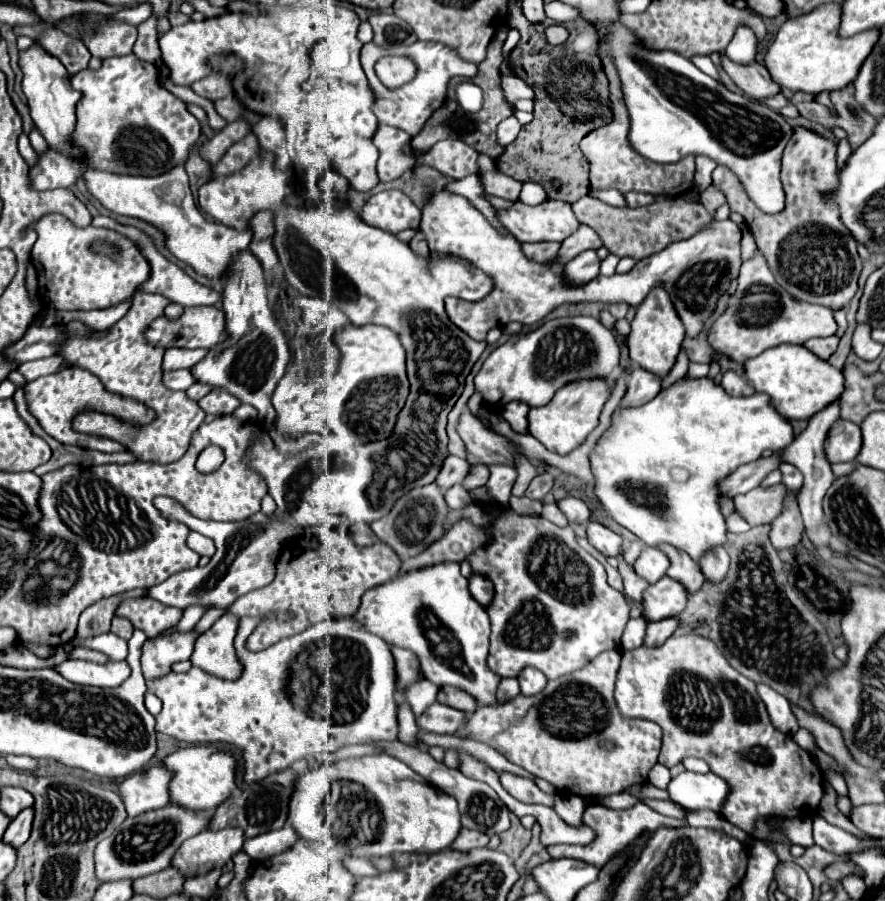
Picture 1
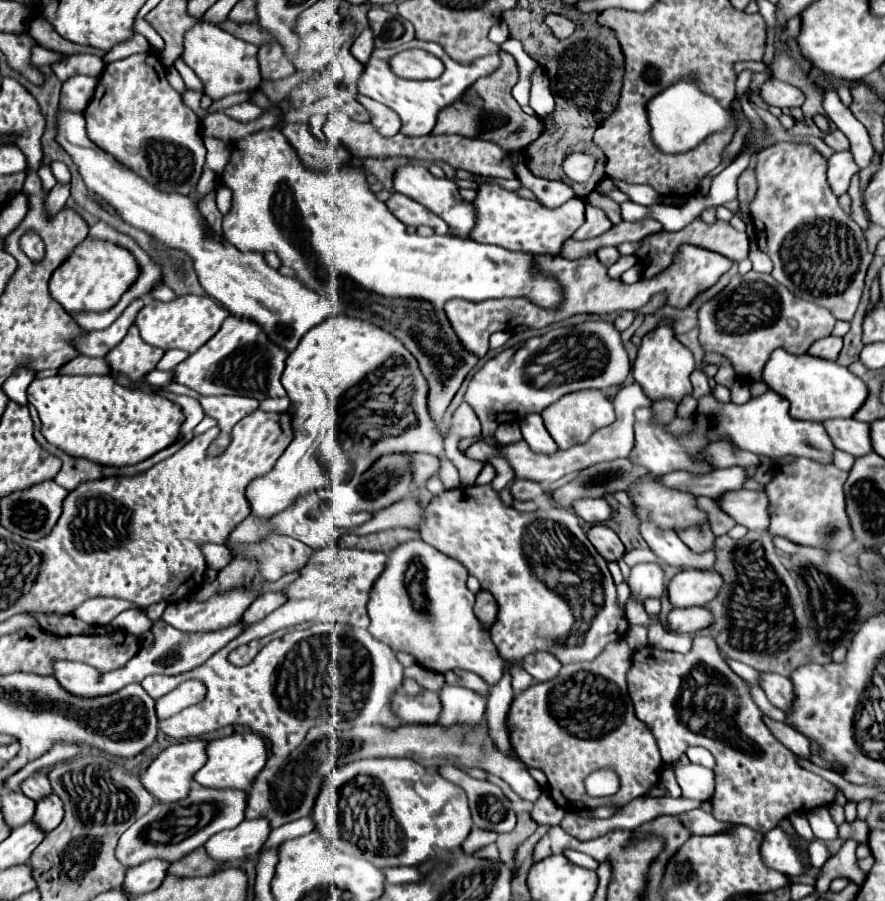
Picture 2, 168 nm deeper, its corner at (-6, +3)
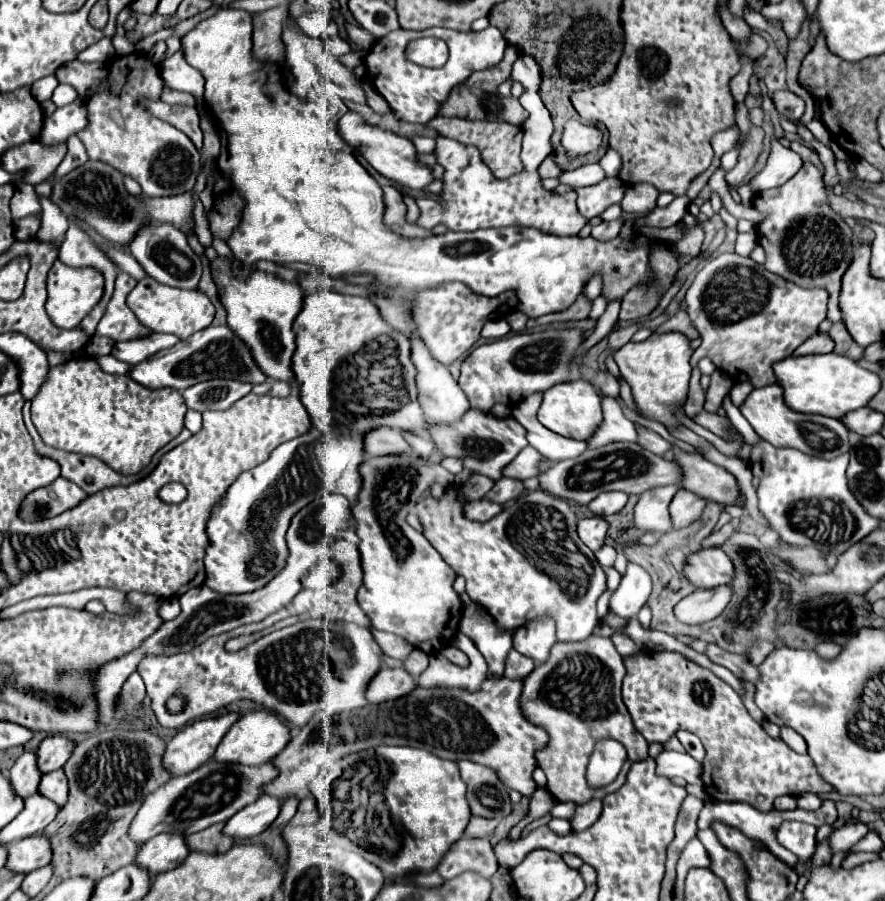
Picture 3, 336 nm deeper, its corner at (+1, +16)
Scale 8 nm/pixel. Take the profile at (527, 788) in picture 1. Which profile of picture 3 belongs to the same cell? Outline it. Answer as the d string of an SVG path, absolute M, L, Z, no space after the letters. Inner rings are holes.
M485 680L477 692L459 688L427 690L417 686L411 696L387 704L369 704L359 710L341 712L327 722L321 718L305 724L289 744L271 760L277 776L263 786L263 794L279 798L303 800L307 796L307 778L317 774L321 758L339 760L349 752L365 748L387 746L413 746L423 748L443 760L471 760L491 768L499 780L517 790L521 796L531 796L537 790L533 770L537 760L533 752L547 744L547 732L529 724L519 706L523 682L521 680Z

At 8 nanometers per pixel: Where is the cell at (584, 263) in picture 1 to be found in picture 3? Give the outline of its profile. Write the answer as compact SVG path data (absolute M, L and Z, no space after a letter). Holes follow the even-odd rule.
M611 220L611 222L601 222L599 226L595 226L593 230L591 230L591 236L595 238L595 240L613 240L613 238L617 238L617 234L619 234L619 230L621 230L621 220Z

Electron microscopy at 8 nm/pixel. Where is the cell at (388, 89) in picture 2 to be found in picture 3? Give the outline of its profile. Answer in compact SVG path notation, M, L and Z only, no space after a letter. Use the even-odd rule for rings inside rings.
M489 26L481 32L457 32L457 30L449 30L449 28L427 28L423 32L411 32L411 30L395 30L389 32L387 36L379 38L367 58L365 58L365 66L367 66L367 74L369 80L373 82L375 90L389 102L393 114L397 120L401 122L411 122L411 124L425 124L429 122L433 116L437 116L441 102L449 96L451 88L455 88L457 84L465 82L471 72L475 70L485 70L493 64L497 64L503 58L505 52L505 38L503 34L495 28ZM421 36L435 36L447 42L449 46L449 60L443 68L431 70L431 68L423 68L417 66L409 60L405 60L405 46Z

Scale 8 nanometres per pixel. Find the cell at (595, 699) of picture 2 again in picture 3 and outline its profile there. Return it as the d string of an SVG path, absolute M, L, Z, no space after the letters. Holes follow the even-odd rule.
M589 636L589 640L577 644L557 642L545 664L537 666L525 680L521 692L523 716L547 730L549 742L545 748L535 752L537 764L547 774L547 790L559 802L579 802L585 804L593 798L603 800L607 794L623 786L631 762L647 758L647 740L637 732L623 700L621 700L621 680L625 676L625 666L621 654L615 650L611 638ZM613 738L627 748L627 762L623 764L617 780L605 788L591 790L585 780L585 768L591 750L597 740Z

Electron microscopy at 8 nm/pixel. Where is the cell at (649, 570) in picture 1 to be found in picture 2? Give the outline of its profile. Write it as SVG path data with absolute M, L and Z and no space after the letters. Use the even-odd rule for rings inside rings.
M640 563L640 565L632 567L632 573L630 573L626 583L630 587L630 595L644 603L650 597L662 595L664 571L658 563Z

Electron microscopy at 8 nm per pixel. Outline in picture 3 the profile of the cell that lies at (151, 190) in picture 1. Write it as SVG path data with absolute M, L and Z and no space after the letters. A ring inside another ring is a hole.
M217 256L209 270L213 274L215 284L219 286L221 304L227 310L227 324L253 348L253 356L257 356L257 364L265 368L265 374L275 380L293 380L293 372L289 372L289 360L295 352L295 338L289 338L289 330L293 326L293 320L303 308L305 290L299 282L289 282L279 278L277 274L263 272L255 266L251 266L249 272L239 276L239 270L247 270L247 264L243 264L239 258L223 258Z

